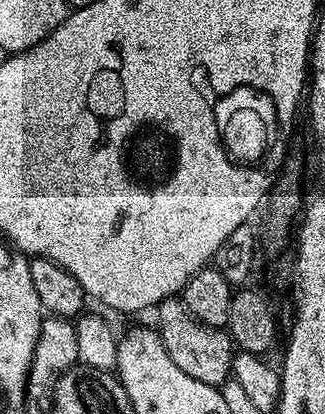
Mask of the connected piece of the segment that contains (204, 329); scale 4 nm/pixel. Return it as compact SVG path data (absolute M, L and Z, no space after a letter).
M178 298L163 300L157 305L157 312L156 329L159 338L163 340L164 348L176 366L184 370L184 374L188 374L189 377L204 382L210 387L221 389L224 383L231 379L236 353L230 333L198 320Z

